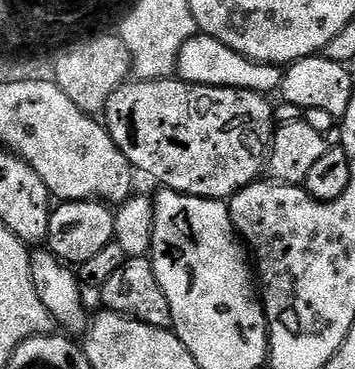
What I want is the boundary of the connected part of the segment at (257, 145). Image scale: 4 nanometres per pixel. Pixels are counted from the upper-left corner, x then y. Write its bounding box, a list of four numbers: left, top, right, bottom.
[103,77,273,200]

